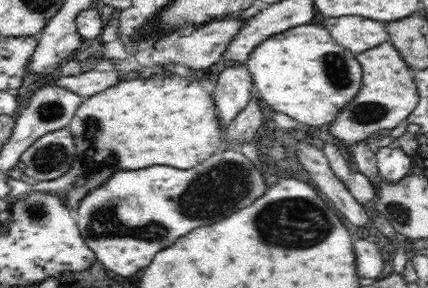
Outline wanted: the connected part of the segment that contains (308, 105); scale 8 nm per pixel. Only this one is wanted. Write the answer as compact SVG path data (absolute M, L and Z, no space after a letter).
M316 24L299 25L288 31L269 37L254 48L247 61L253 86L258 91L259 99L276 112L289 115L298 123L308 127L330 125L339 116L338 113L359 94L362 87L363 70L354 55L338 45L324 26Z

